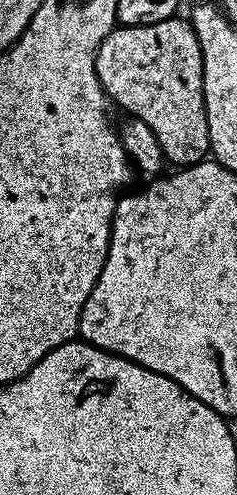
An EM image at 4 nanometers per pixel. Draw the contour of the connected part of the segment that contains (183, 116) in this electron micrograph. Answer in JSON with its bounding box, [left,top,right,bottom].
[96,16,210,167]

